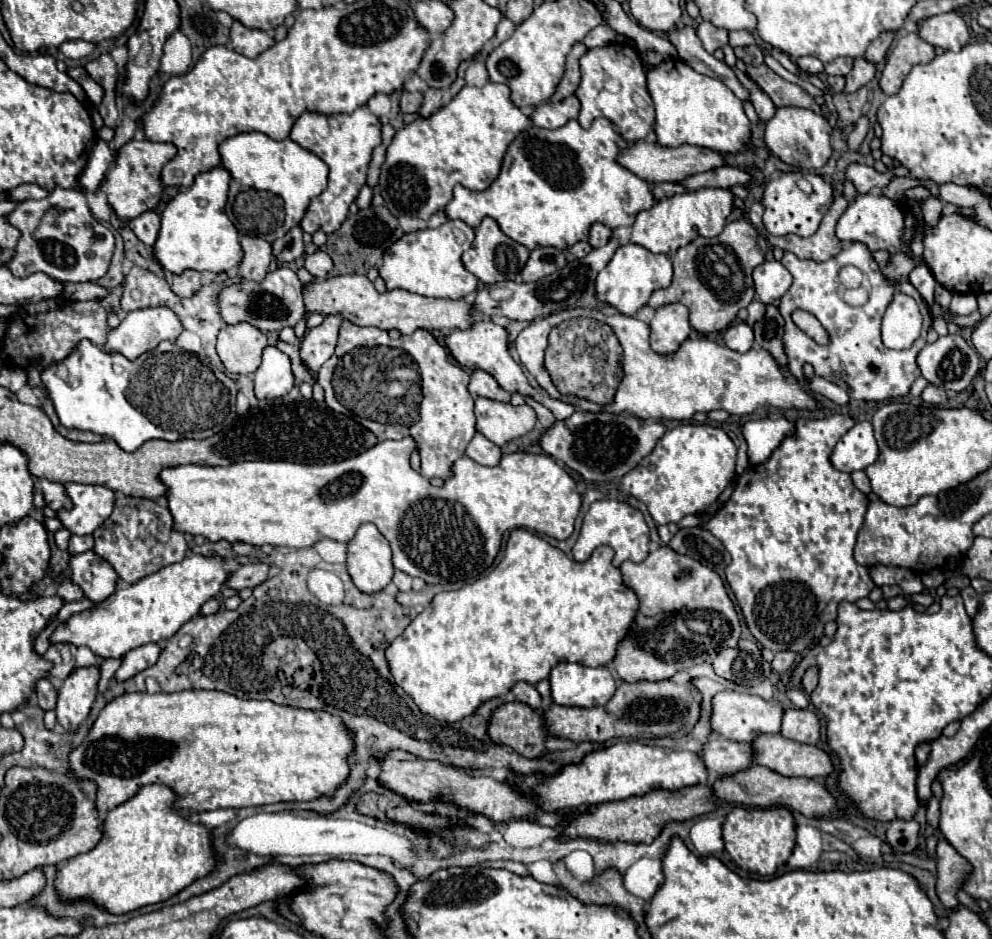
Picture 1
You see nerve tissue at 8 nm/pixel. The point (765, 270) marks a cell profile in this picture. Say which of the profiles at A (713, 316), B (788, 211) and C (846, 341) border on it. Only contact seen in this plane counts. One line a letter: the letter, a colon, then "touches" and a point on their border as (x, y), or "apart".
A: touches (752, 277)
B: apart
C: touches (791, 276)

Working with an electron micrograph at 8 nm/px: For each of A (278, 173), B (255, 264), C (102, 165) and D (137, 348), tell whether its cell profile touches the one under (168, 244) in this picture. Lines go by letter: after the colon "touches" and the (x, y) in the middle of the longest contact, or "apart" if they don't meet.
A: touches (227, 170)
B: touches (242, 253)
C: apart
D: apart

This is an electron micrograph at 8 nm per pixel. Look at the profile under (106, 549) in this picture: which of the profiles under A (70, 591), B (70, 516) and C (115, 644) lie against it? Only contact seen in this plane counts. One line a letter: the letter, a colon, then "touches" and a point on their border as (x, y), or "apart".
A: apart
B: touches (108, 516)
C: touches (157, 571)

